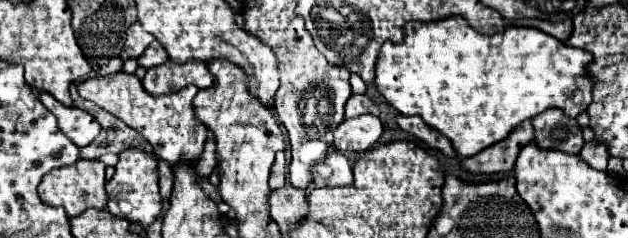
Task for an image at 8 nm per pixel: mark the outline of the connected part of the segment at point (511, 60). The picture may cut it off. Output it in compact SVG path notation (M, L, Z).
M450 17L450 19L442 19L442 21L436 21L436 23L424 23L411 21L404 25L404 40L400 45L394 45L394 43L384 43L382 49L380 49L380 55L378 55L378 61L376 61L376 87L378 91L386 97L386 101L398 109L402 115L418 115L424 119L424 123L428 123L432 129L440 131L442 135L446 135L456 153L460 157L472 157L476 153L480 153L482 149L506 139L522 121L526 119L532 119L536 117L538 113L546 111L546 109L562 109L564 115L568 115L570 119L576 119L578 113L586 111L588 105L592 103L592 79L588 77L588 63L592 63L592 55L584 49L574 49L574 47L568 47L564 45L562 41L554 39L552 35L546 35L538 29L532 29L532 27L506 27L502 33L496 33L496 35L482 35L478 31L474 31L464 17Z

